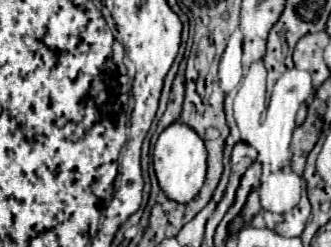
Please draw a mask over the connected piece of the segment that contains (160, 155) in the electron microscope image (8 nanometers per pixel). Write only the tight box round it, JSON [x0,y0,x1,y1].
[152,123,206,205]

